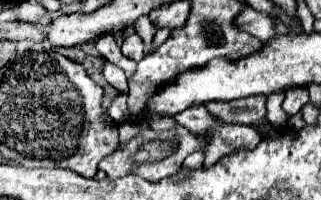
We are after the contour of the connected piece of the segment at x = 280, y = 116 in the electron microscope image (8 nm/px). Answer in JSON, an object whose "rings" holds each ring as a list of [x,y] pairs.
{"rings":[[[285,91],[273,93],[267,97],[266,109],[267,119],[276,126],[284,126],[290,119],[282,108],[282,102],[285,97]]]}

